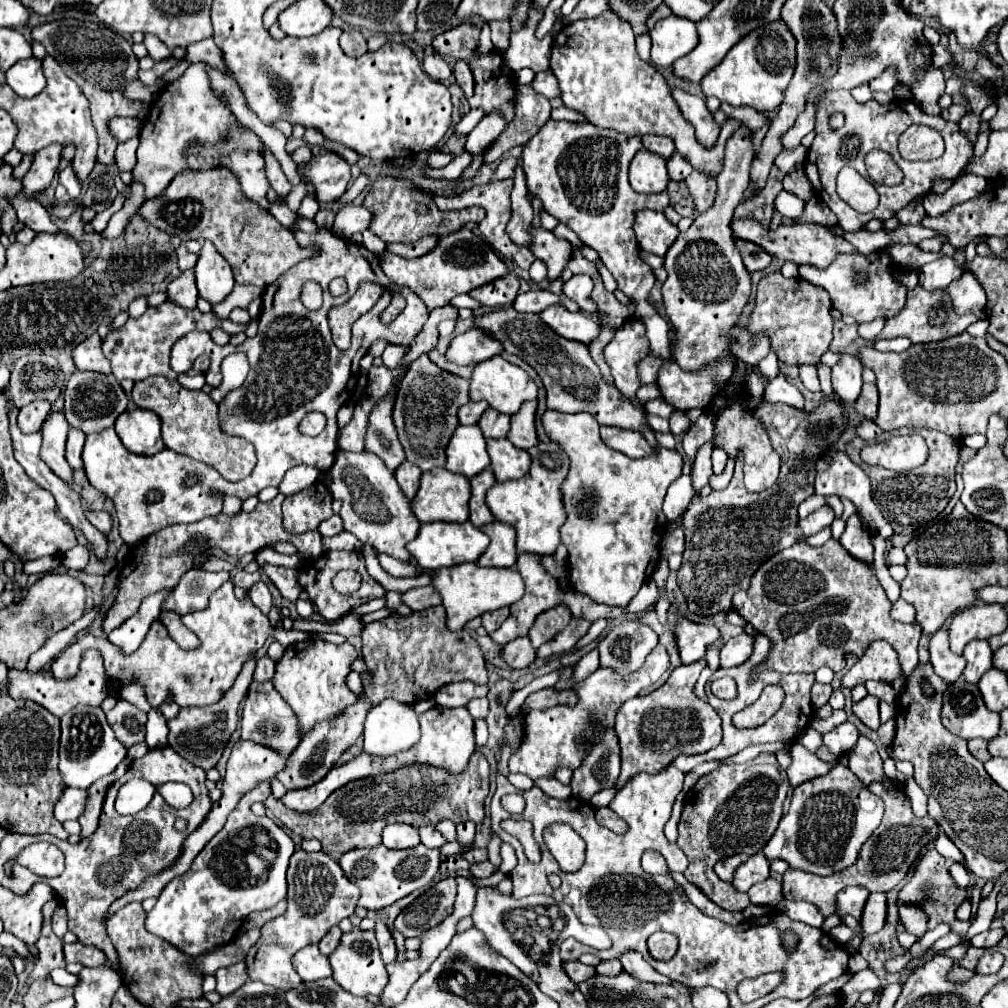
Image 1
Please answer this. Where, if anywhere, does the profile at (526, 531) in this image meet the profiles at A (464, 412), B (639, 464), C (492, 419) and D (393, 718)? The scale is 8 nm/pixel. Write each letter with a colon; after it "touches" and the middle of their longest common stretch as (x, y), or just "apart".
A: apart
B: touches (560, 486)
C: apart
D: apart

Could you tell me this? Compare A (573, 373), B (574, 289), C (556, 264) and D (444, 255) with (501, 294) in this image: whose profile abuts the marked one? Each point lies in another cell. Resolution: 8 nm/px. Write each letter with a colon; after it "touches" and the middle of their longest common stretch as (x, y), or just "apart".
A: touches (498, 307)
B: apart
C: apart
D: touches (489, 281)

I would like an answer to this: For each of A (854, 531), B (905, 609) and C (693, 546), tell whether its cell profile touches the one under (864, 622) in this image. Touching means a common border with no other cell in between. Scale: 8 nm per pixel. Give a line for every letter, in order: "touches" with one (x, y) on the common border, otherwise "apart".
A: touches (852, 554)
B: touches (896, 620)
C: touches (758, 568)

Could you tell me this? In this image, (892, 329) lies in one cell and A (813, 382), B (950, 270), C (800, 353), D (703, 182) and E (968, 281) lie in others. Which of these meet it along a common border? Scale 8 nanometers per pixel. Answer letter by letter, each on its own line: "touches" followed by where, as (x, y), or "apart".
A: apart
B: touches (928, 290)
C: apart
D: apart
E: touches (954, 309)

